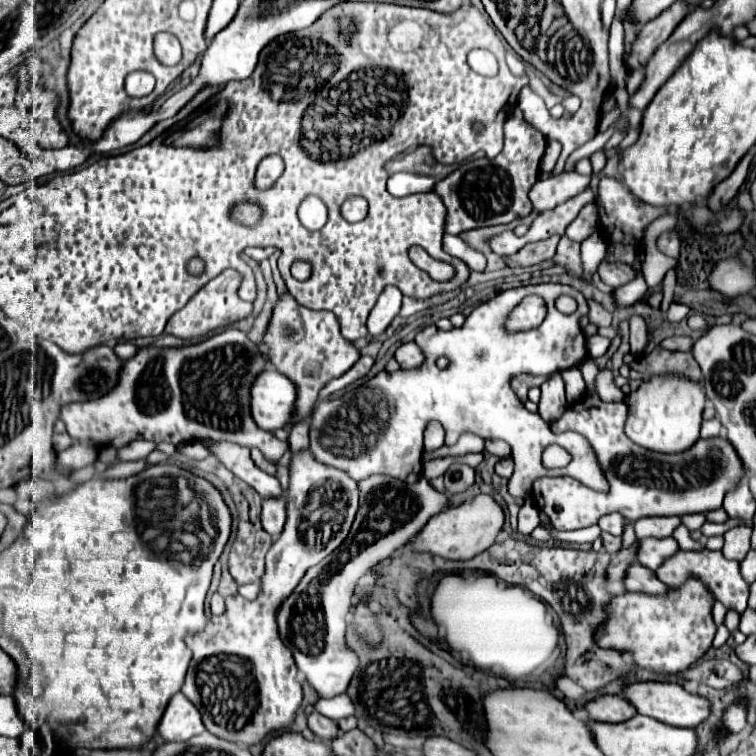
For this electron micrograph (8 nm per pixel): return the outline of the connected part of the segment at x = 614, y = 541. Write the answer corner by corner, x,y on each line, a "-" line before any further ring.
602,533
602,541
604,541
604,547
610,553
618,553
622,549
622,537
614,537
610,533

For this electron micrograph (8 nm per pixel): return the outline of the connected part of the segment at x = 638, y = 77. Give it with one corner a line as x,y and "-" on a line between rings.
630,71
630,73
626,75
626,91
628,91
630,95
638,89
638,85
642,83
642,77
644,77
642,71

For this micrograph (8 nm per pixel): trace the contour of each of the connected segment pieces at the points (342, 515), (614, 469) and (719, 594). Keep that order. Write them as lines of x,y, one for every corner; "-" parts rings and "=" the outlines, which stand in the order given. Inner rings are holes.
308,451
292,455
288,519
282,535
266,553
262,593
256,601
240,595
226,599
226,613
212,617
206,629
186,639
194,657
182,693
200,711
206,729
230,743
252,747
268,735
288,731
302,705
292,653
278,639
276,609
304,573
330,555
348,535
358,507
356,481
346,473
318,463
-
228,655
228,657
226,657
-
252,679
256,685
252,685
-
256,687
256,689
252,689
=
586,357
578,368
586,381
586,397
578,405
570,405
558,421
550,423
550,429
554,433
576,431
590,441
596,457
604,463
604,477
610,483
610,491
592,491
590,487
582,485
578,479
572,477
536,479
532,485
532,497
538,509
548,515
556,529
590,527
596,525
598,519
608,513
622,513
634,523
636,519
652,515
682,517
684,513
706,513
722,507
726,491
738,485
740,479
746,475
734,447
728,441
720,437
698,439
698,443
692,449
676,455
658,455
654,451
642,449
624,435
624,421
628,413
626,403
600,401
594,389
594,381
600,373
600,367
590,357
=
704,549
704,551
678,551
674,557
670,557
670,561
664,561
664,565
656,571
656,575
662,583
666,583
670,587
680,587
690,577
698,577
702,583
708,585
714,599
718,599
726,609
734,609
734,611
742,613
748,605
750,585
742,579
738,561
726,559
722,555
722,551
708,551
708,549

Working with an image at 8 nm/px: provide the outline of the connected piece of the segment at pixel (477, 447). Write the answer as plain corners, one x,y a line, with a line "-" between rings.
464,433
456,445
448,447
440,447
436,451
426,451
424,453
424,463
426,461
432,461
432,459
440,459
440,457
446,457
446,455
466,455
466,453
474,453
474,451
482,451
484,449
484,441
478,437
478,435
470,435
470,433

